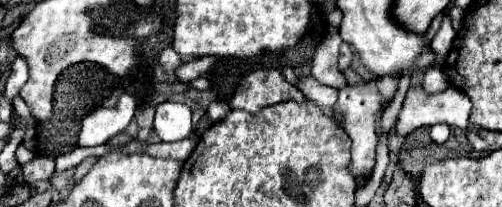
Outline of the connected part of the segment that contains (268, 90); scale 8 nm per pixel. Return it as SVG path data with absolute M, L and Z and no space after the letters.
M256 69L240 81L228 103L232 109L258 113L268 105L276 105L288 99L304 103L300 91L294 85L290 85L278 69Z

